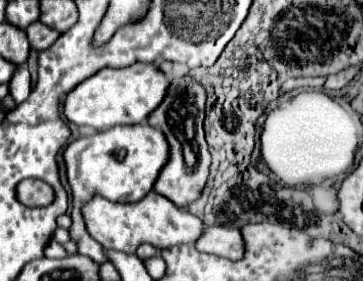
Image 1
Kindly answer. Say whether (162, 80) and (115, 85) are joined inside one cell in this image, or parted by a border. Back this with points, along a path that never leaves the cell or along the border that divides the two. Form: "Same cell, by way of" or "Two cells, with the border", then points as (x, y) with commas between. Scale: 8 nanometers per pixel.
Same cell, by way of (145, 76)

